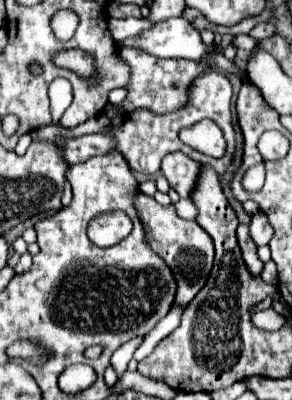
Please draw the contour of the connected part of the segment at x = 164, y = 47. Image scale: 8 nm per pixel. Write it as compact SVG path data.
M170 18L154 24L150 30L124 40L120 46L140 48L158 58L186 58L200 60L208 56L214 46L206 46L200 32L184 18Z

